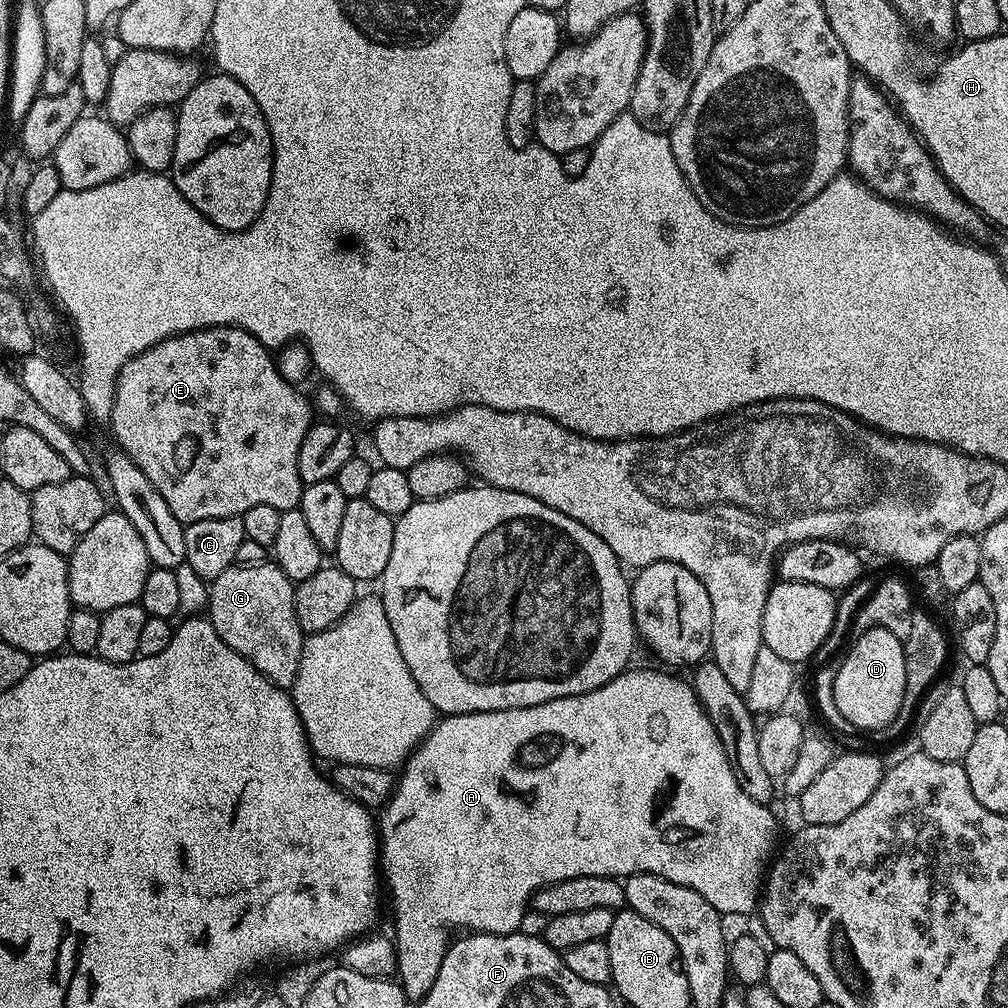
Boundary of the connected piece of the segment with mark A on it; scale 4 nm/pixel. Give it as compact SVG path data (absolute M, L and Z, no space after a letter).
M634 668L625 670L619 676L615 676L610 682L598 686L598 690L590 690L586 694L578 694L577 696L554 698L550 702L542 702L538 706L507 708L497 712L462 712L445 715L443 719L428 731L428 737L404 761L402 771L399 773L396 782L396 788L392 791L392 797L389 798L378 816L378 868L382 873L382 884L386 889L387 899L388 896L392 899L392 916L396 919L396 936L394 935L396 970L399 983L402 985L405 997L409 1001L415 1002L424 999L424 995L430 990L430 986L434 986L434 978L438 978L438 970L442 966L442 958L450 946L448 931L451 928L464 928L460 930L467 930L472 934L489 932L495 936L506 936L508 933L519 929L524 912L530 908L529 901L533 899L540 889L547 888L552 884L561 883L566 879L582 878L584 875L627 878L636 876L639 872L645 872L646 874L654 874L655 876L666 878L678 886L693 888L695 892L702 894L702 898L706 898L706 902L710 902L710 906L714 906L714 910L718 910L722 914L728 915L729 912L732 916L744 918L757 911L758 901L762 896L762 885L766 880L766 869L769 867L770 861L774 856L774 849L777 847L776 832L778 833L778 825L775 818L771 816L769 805L754 802L754 798L750 798L750 794L746 794L746 790L742 790L742 786L738 786L738 778L726 758L726 750L722 746L722 742L706 714L706 710L700 705L700 700L697 698L694 689L692 689L691 683L687 679L679 680L678 677L671 676L671 674L676 675L671 671L668 671L669 673L655 672L652 668Z

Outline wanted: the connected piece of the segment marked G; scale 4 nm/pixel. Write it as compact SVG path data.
M265 562L254 566L236 564L222 570L222 574L218 574L218 578L211 581L208 589L206 616L212 621L214 630L220 635L222 642L226 642L226 646L242 654L242 658L252 663L272 684L285 690L291 689L298 674L306 633L301 630L296 617L294 581L276 563Z

